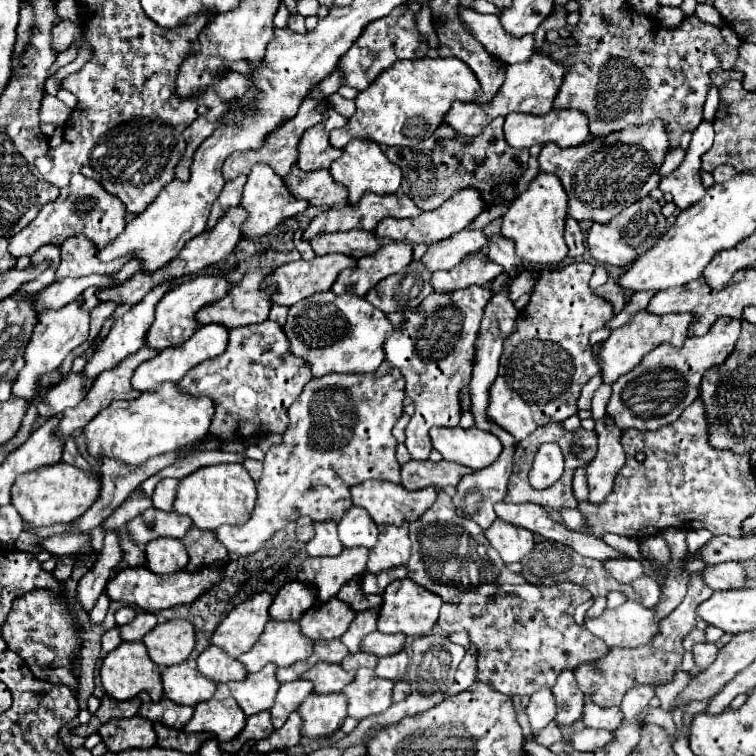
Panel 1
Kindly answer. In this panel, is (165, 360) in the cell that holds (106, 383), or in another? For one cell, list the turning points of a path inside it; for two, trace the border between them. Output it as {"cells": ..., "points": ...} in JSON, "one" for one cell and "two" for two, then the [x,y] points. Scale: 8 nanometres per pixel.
{"cells":"two","points":[[141,393],[132,387],[132,375],[138,368],[138,365],[145,363],[148,359],[152,359],[159,352]]}

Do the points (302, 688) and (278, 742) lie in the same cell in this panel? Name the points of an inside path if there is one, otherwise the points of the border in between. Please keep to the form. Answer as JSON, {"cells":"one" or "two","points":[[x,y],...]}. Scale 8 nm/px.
{"cells":"two","points":[[275,730],[280,729],[280,727],[286,722],[286,719],[292,713],[297,712]]}

